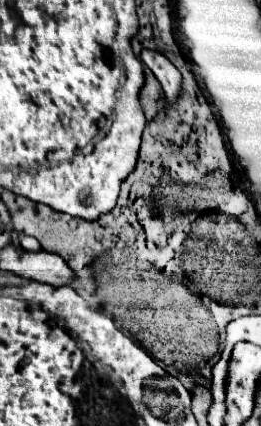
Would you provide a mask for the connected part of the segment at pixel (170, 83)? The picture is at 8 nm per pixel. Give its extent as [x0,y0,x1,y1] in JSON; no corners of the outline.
[141,49,181,107]

